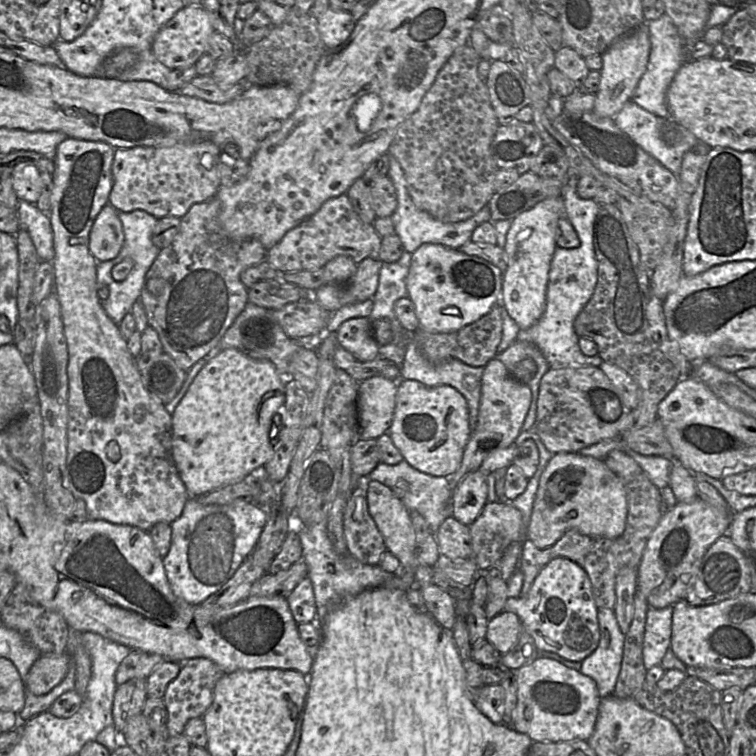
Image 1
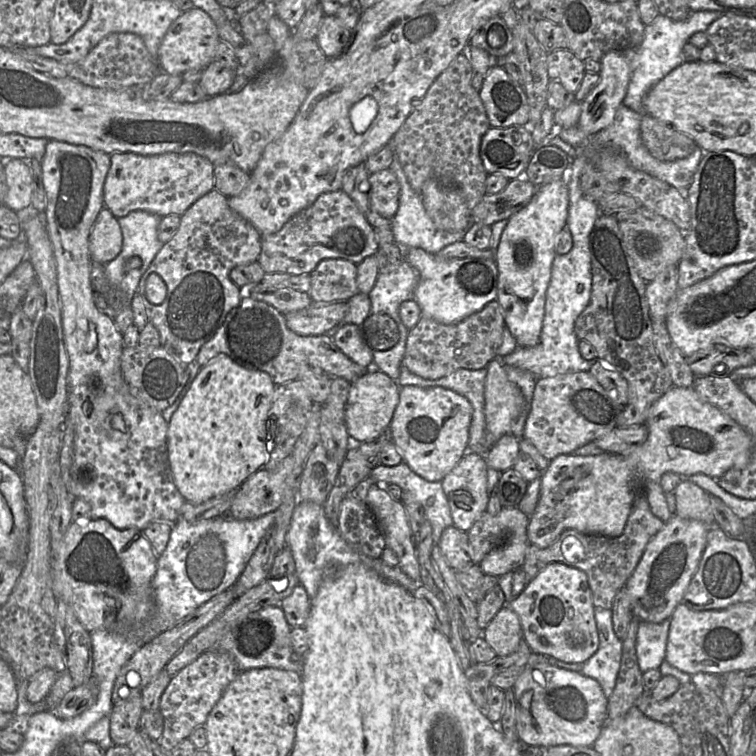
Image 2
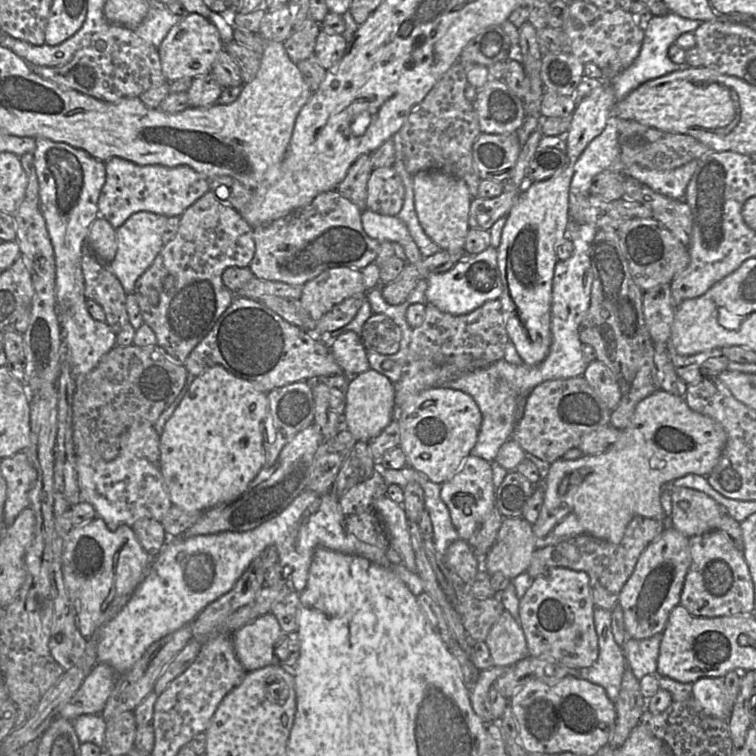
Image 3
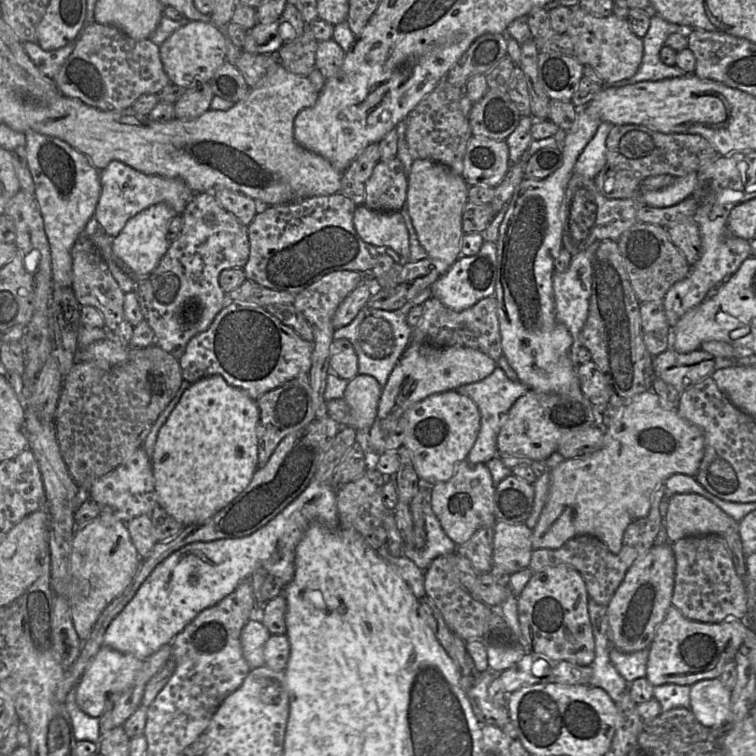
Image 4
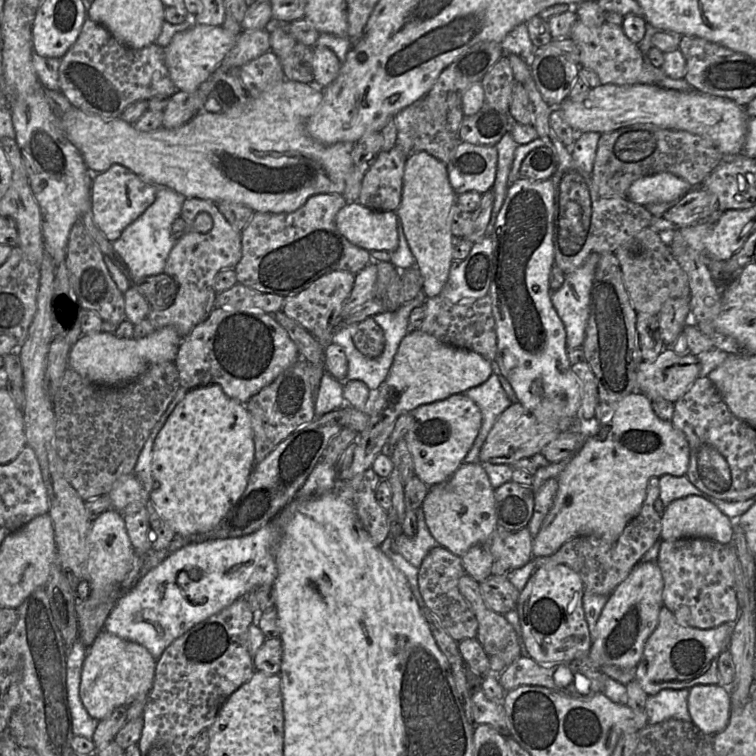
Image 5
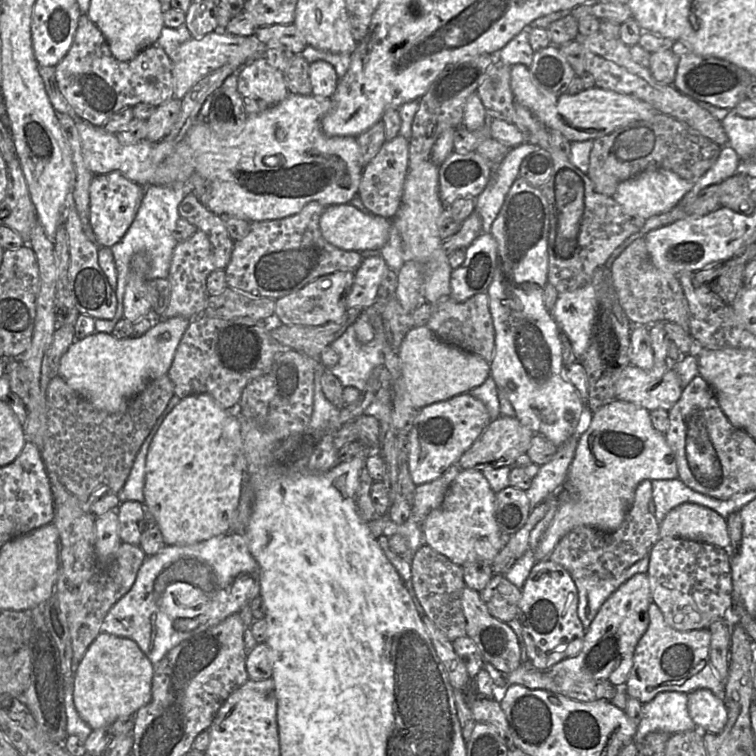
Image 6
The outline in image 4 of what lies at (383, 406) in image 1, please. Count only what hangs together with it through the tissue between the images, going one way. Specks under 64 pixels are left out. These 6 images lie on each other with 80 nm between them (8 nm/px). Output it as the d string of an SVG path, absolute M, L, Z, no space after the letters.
M358 374L348 381L343 399L352 412L352 427L367 432L377 416L383 387L370 375Z

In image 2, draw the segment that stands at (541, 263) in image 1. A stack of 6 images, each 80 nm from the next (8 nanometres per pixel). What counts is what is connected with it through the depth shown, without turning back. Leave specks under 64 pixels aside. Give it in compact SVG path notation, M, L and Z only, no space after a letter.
M566 177L538 187L531 201L508 219L495 258L499 273L497 301L503 309L505 325L520 347L533 347L540 341L557 238L567 227Z

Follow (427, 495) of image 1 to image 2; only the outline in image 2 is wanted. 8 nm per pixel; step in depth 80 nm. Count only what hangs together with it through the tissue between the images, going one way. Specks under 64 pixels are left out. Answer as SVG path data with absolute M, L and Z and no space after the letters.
M404 461L395 466L378 464L370 473L377 483L397 484L402 489L402 503L421 503L425 517L433 531L434 545L438 545L442 532L453 525L447 496L442 481L428 481L415 473Z

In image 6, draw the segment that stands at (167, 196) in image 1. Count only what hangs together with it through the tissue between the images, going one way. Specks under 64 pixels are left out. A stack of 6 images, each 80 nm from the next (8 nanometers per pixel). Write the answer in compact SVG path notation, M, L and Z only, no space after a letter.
M119 171L94 176L89 190L90 226L99 248L110 249L123 238L135 218L144 192L145 187L127 179Z

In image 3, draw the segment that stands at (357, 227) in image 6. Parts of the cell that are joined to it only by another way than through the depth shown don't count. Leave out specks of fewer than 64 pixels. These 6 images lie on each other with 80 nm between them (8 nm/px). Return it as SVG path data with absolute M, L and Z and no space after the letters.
M369 209L362 211L361 222L366 234L379 241L400 244L409 263L417 263L423 256L413 241L406 224L398 216L387 216Z

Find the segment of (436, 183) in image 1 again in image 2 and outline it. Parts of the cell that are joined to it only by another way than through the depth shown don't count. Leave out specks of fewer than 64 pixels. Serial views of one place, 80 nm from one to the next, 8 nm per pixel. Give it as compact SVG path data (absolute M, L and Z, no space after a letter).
M466 49L436 78L390 143L417 193L427 180L436 179L460 189L471 211L486 195L488 173L480 157L480 145L491 128L480 94L472 85L473 75Z

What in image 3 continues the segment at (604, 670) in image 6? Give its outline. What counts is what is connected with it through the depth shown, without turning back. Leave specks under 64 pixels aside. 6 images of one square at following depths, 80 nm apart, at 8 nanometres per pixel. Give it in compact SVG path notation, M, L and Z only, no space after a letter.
M669 525L640 555L618 598L627 639L642 640L662 633L670 612L680 602L685 576L691 564L689 539Z

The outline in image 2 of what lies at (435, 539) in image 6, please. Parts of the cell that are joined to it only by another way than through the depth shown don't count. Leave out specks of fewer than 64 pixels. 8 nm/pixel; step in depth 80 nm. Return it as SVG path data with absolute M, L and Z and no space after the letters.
M467 452L442 480L453 525L466 533L487 511L490 498L487 483L488 469L482 456Z

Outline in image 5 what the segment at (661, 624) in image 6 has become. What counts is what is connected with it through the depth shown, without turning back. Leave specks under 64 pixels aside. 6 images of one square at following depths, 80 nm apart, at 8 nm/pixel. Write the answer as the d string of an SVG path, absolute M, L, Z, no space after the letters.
M662 607L659 613L658 625L656 629L653 631L653 633L650 635L648 640L646 641L643 655L639 663L635 667L636 675L634 680L636 680L640 684L640 686L647 693L648 696L655 695L662 689L684 689L684 688L690 689L692 686L698 685L698 684L703 684L703 685L719 684L717 658L721 652L728 650L732 631L733 631L733 623L725 623L723 625L720 625L715 628L710 628L710 629L698 629L698 628L682 626L676 621L674 615L667 608Z

